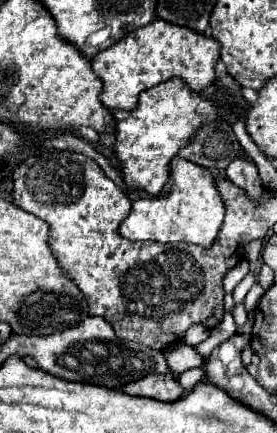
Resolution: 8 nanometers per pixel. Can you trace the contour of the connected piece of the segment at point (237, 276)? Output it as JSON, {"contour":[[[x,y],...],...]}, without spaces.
{"contour":[[[243,258],[243,260],[239,260],[227,274],[225,274],[225,278],[223,278],[223,286],[225,286],[225,292],[230,293],[235,290],[235,286],[245,278],[249,274],[249,260],[247,258]]]}

